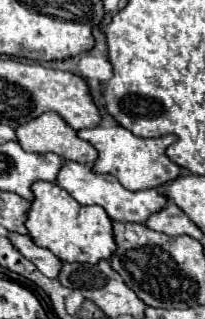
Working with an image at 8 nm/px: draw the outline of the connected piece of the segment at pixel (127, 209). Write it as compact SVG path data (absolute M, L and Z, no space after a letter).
M65 162L57 174L57 182L59 188L67 190L79 204L83 206L103 206L107 216L111 220L117 222L143 222L147 220L147 216L151 216L151 212L157 212L159 208L163 208L163 204L167 204L167 200L163 200L163 196L159 196L159 190L139 190L139 192L129 192L125 190L119 180L111 174L95 174L91 172L89 166L83 166L79 162Z

